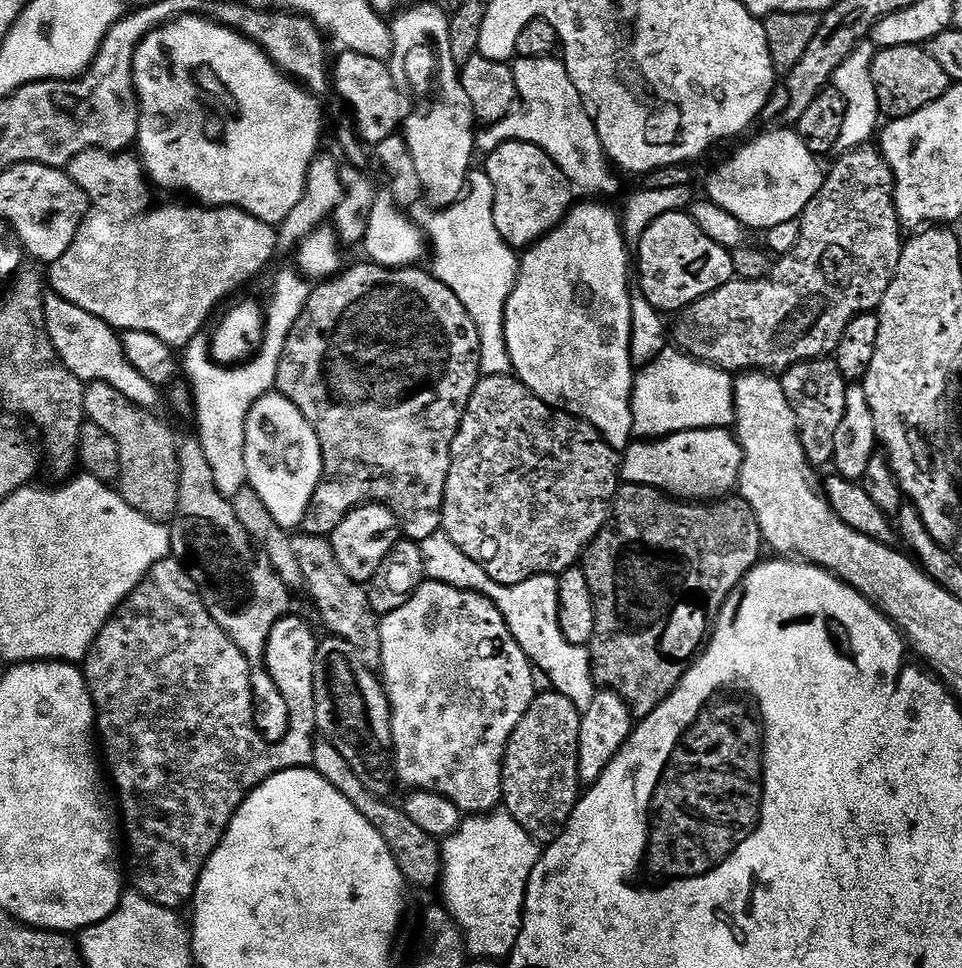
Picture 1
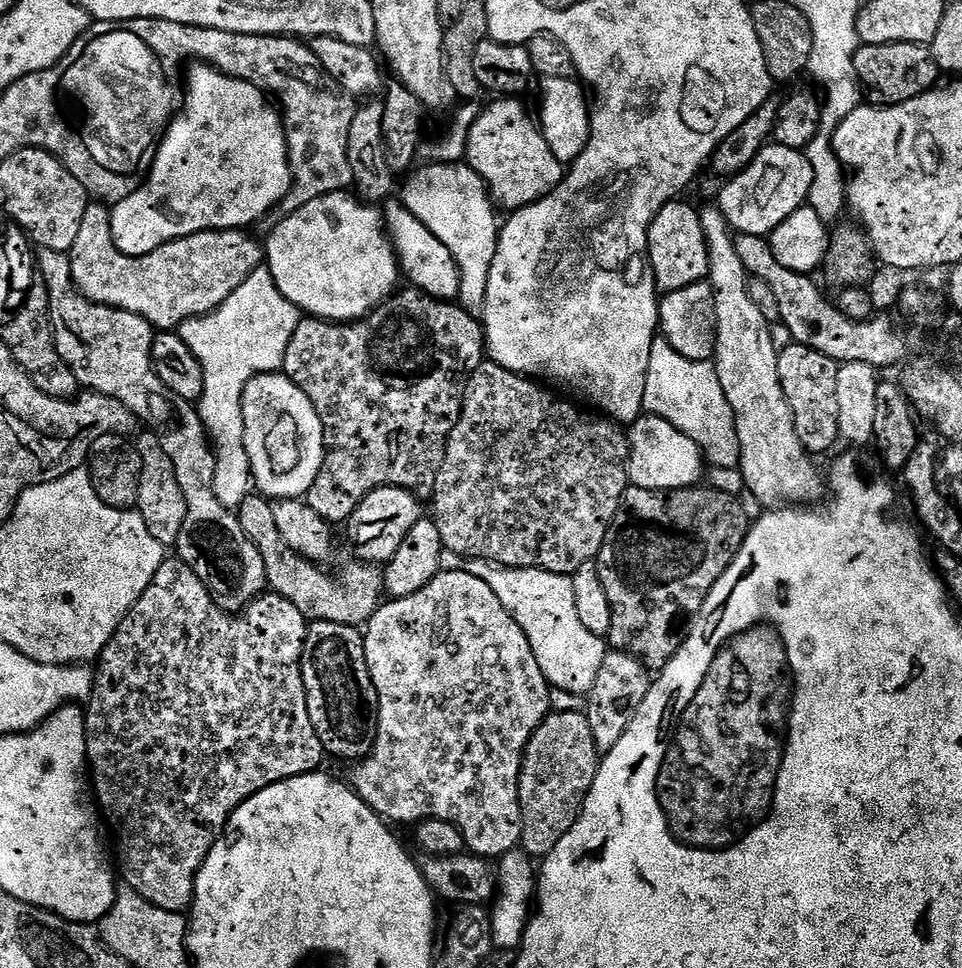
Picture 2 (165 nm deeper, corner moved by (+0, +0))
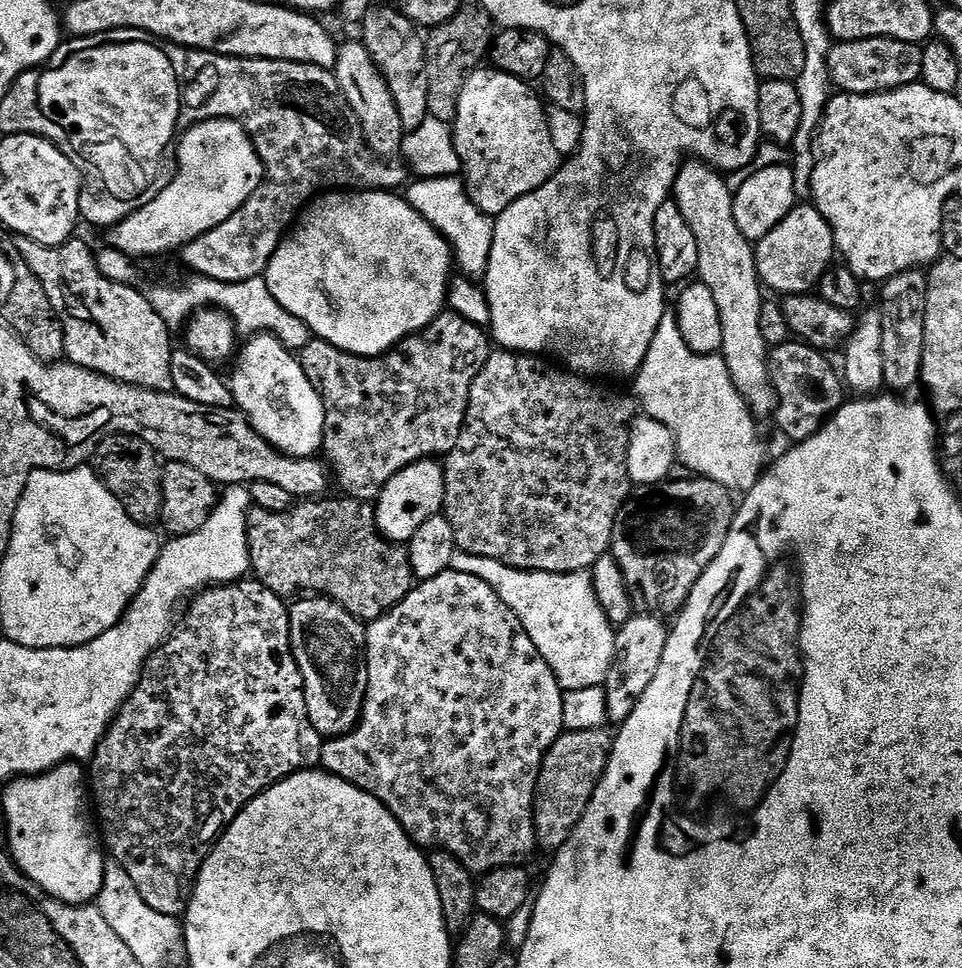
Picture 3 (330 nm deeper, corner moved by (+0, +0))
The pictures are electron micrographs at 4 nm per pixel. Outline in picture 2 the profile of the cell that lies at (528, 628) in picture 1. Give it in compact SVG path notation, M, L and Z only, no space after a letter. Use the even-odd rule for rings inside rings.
M447 550L442 554L440 566L446 572L465 572L474 574L474 578L482 578L482 582L486 582L490 590L498 594L498 602L510 610L514 622L522 626L530 642L530 650L534 650L534 658L538 658L538 666L542 666L542 674L548 679L549 685L558 690L570 690L570 694L587 697L588 691L594 686L594 678L598 678L598 670L602 670L606 644L601 637L590 634L590 630L582 626L578 618L578 606L574 603L571 576L559 576L541 568L501 568L487 560L469 560L467 556L459 556Z

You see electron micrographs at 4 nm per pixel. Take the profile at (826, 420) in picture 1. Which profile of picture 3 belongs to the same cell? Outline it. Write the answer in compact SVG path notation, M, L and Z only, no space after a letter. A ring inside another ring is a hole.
M803 342L777 344L768 353L768 373L776 391L774 421L788 442L816 436L829 418L845 403L846 385L841 373L827 360L821 349Z

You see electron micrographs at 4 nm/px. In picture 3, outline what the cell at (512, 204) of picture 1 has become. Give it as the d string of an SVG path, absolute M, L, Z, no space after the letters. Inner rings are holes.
M481 66L468 75L460 91L452 134L461 158L464 190L478 210L493 218L518 202L518 198L541 188L562 163L558 146L554 146L554 138L550 138L545 101L541 93L532 88L535 87L529 81L514 78L493 66Z

